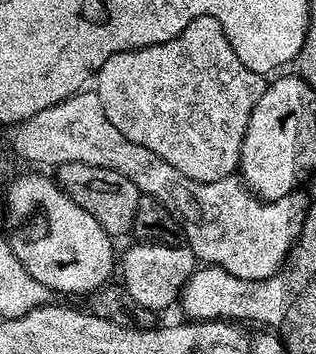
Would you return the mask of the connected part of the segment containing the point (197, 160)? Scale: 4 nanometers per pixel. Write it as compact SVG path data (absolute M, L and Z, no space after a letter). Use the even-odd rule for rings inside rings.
M201 16L188 22L179 36L163 44L112 54L112 58L100 66L96 77L100 106L104 106L108 122L112 122L112 126L116 126L128 142L136 142L136 146L152 150L156 158L164 158L164 162L180 170L184 178L205 184L220 182L220 178L228 178L238 172L248 118L252 118L252 106L260 102L260 94L264 94L266 85L263 76L248 70L248 66L236 58L236 50L232 50L228 38L224 38L220 22L211 16Z

